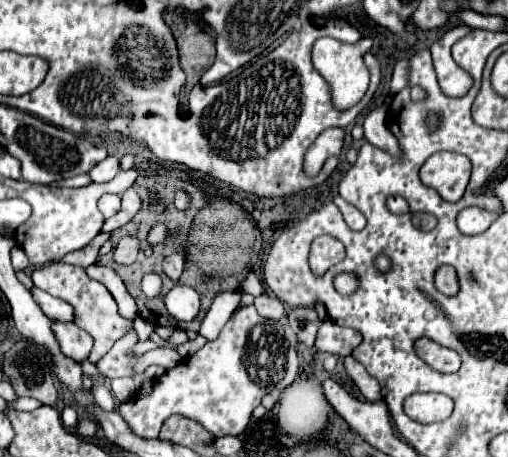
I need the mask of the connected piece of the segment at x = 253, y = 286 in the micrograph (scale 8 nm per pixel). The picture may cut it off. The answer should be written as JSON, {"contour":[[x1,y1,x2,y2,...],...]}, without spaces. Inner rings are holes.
{"contour":[[250,271,248,273,248,277,242,281,240,291,244,291,244,293,252,293,254,297,258,297,258,295,262,295,262,293,264,293,262,281,254,271]]}

